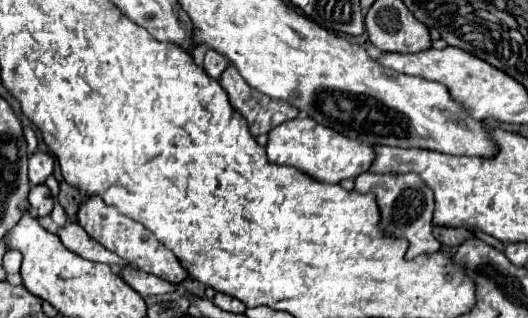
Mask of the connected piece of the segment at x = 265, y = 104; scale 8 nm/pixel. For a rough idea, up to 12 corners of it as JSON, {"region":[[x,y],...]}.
{"region":[[234,65],[220,85],[258,137],[298,115],[286,101],[246,85]]}

